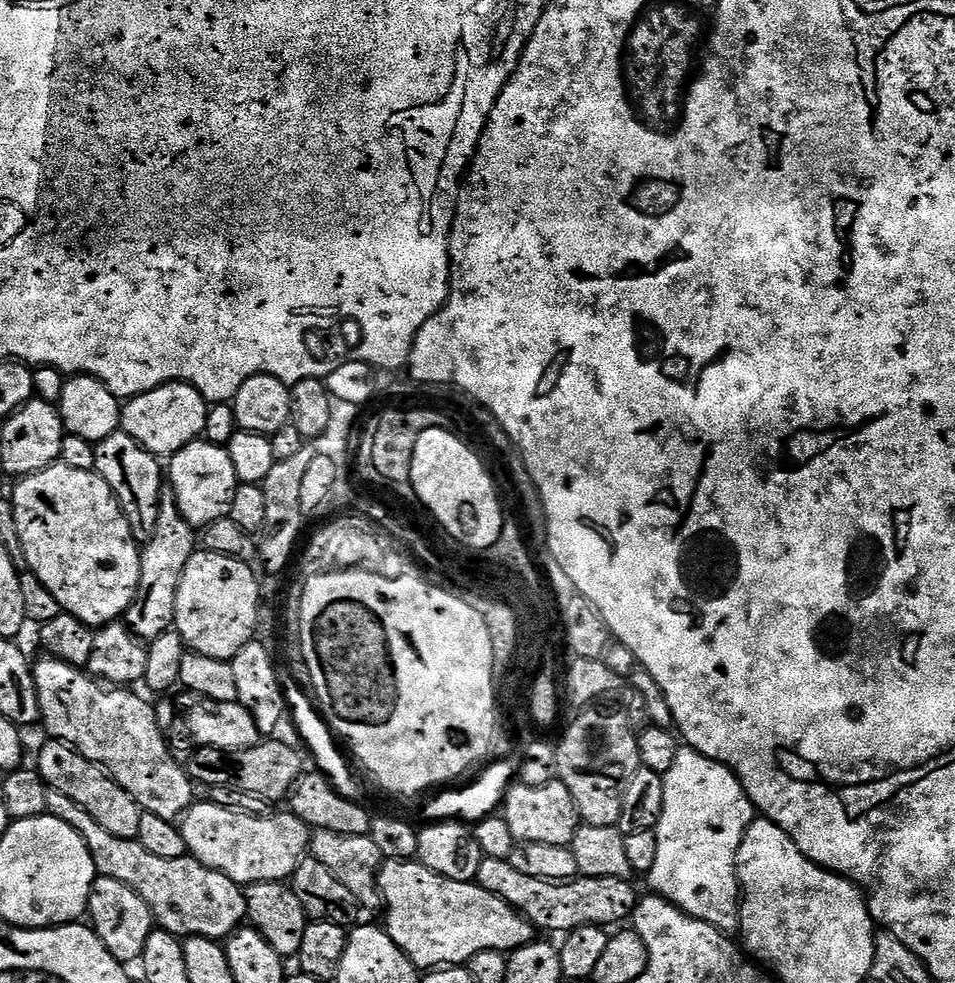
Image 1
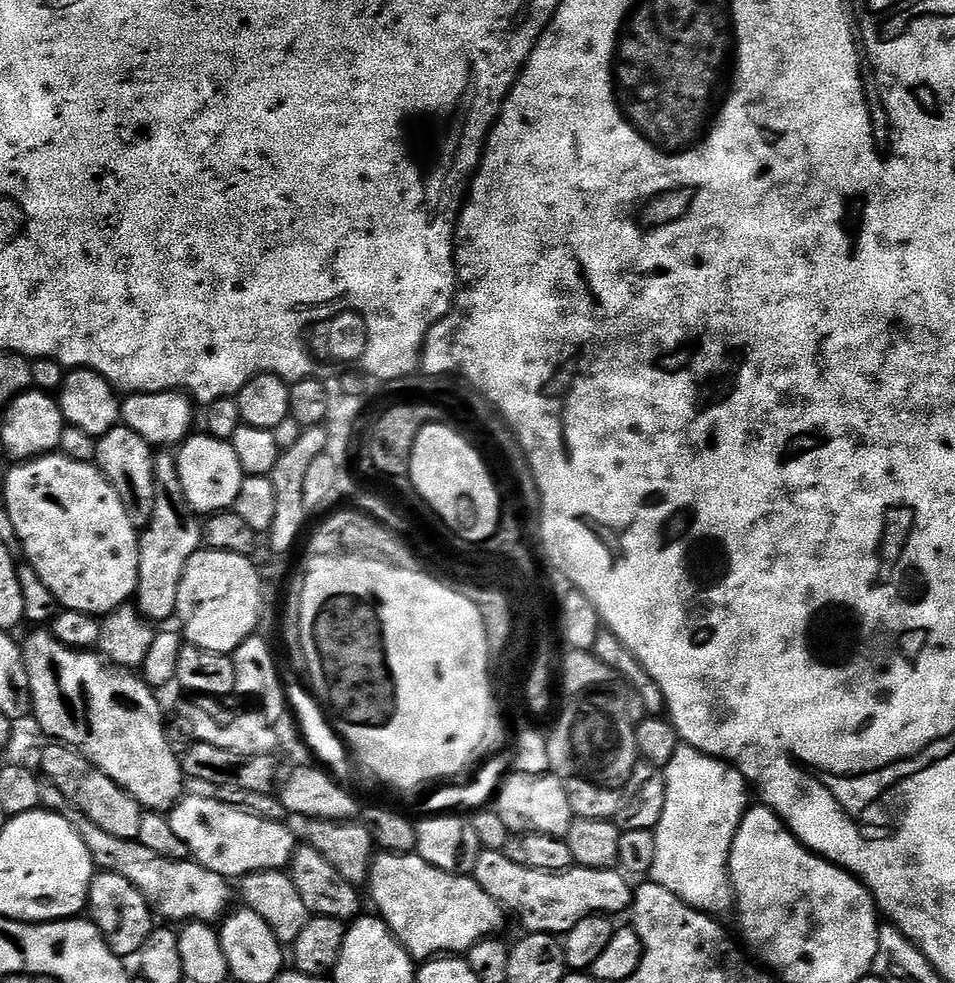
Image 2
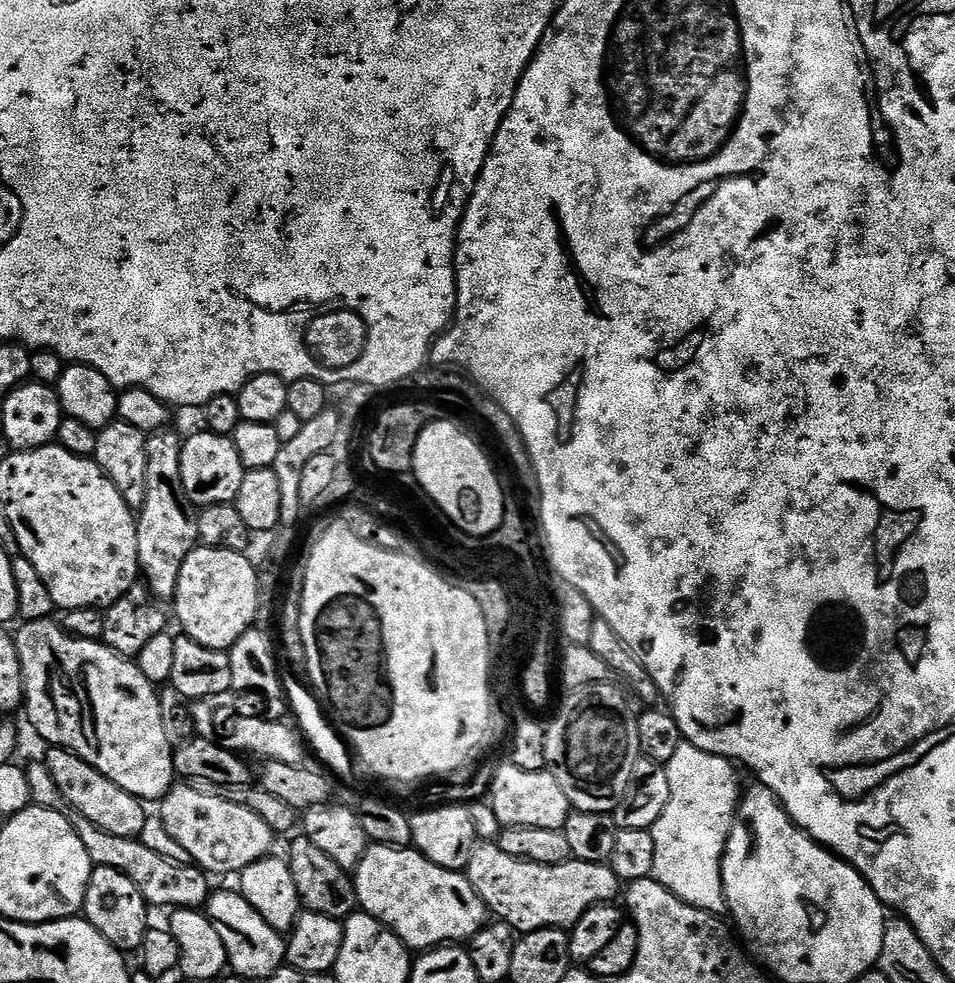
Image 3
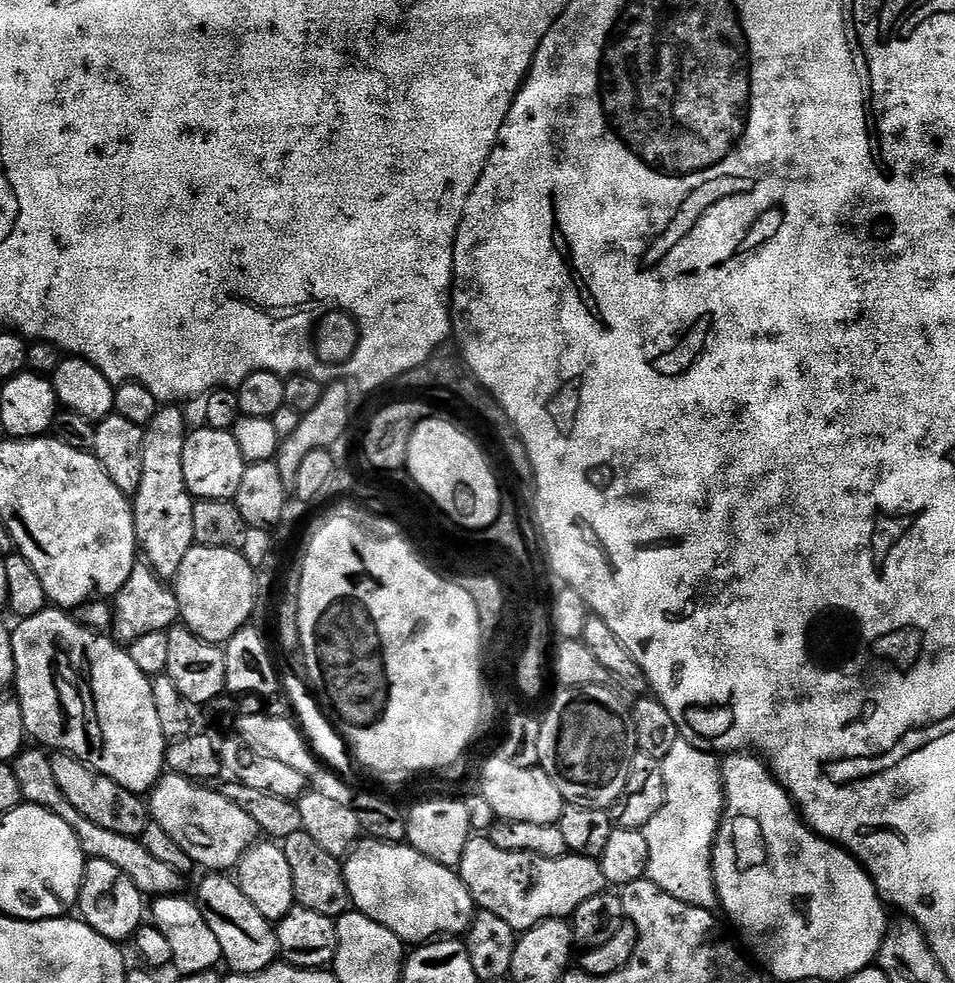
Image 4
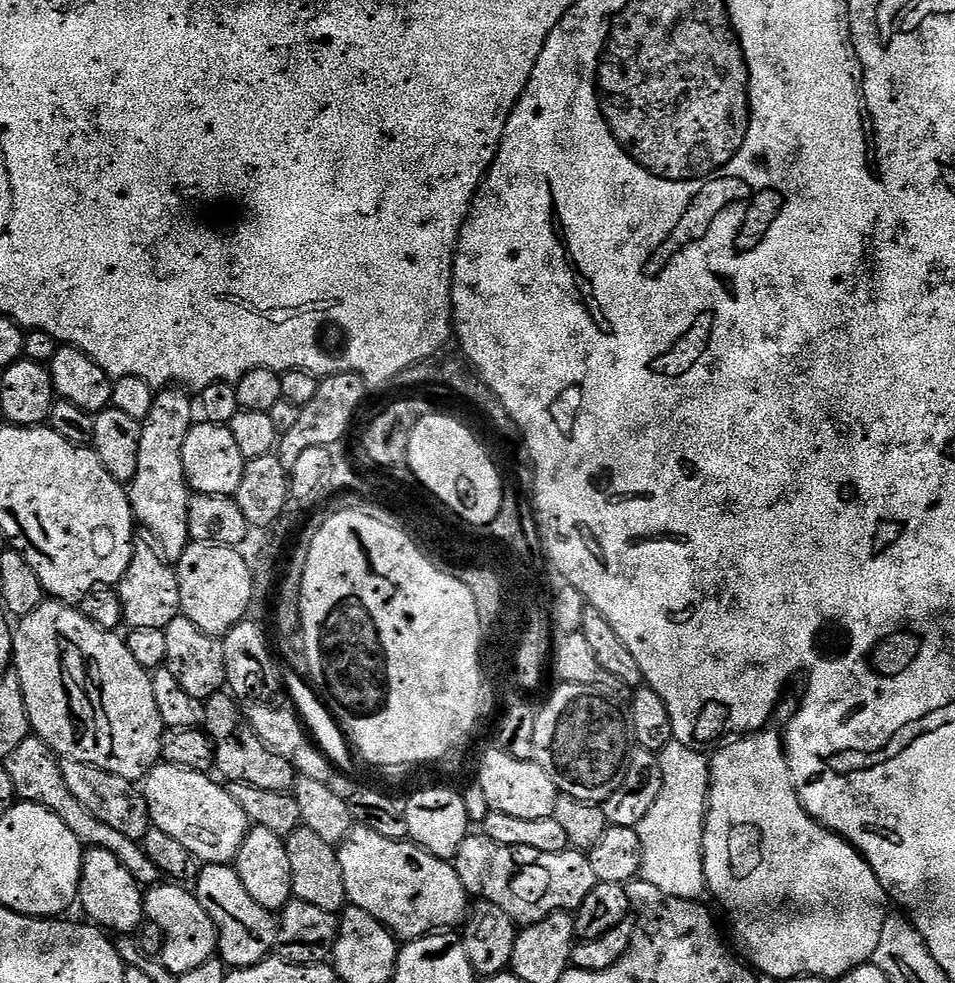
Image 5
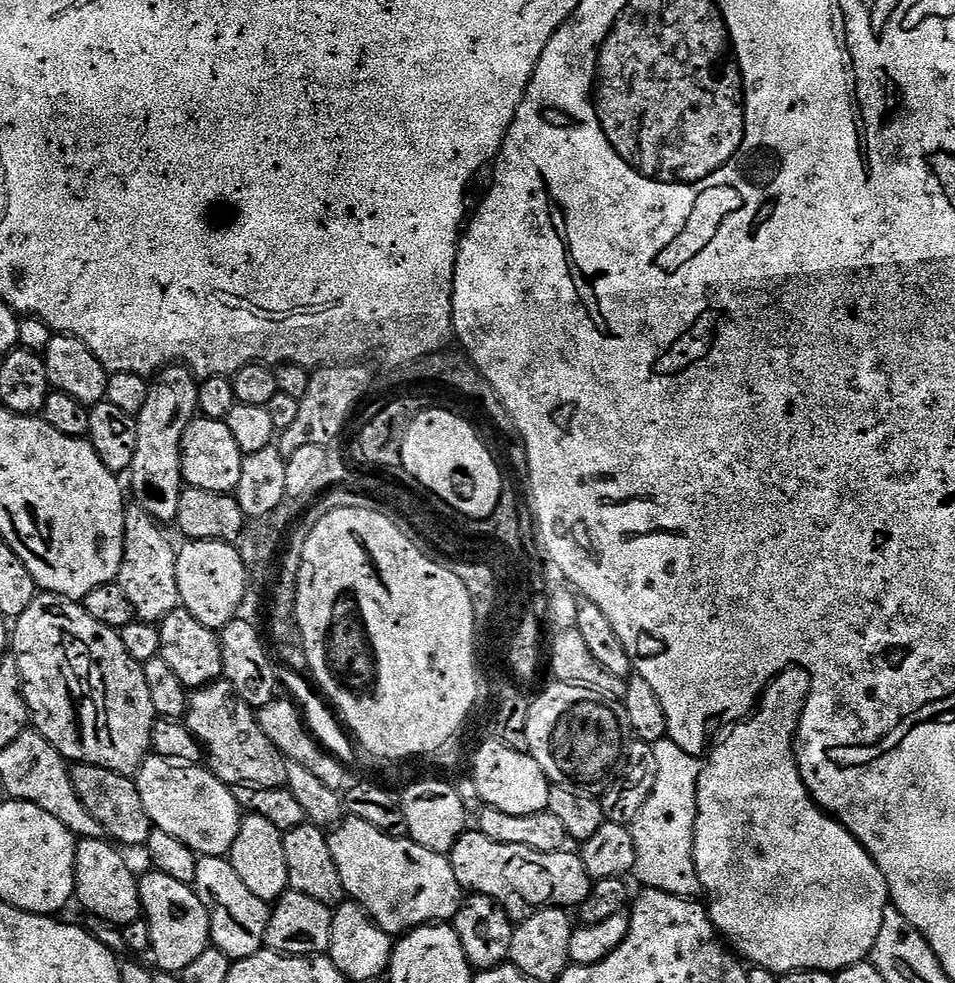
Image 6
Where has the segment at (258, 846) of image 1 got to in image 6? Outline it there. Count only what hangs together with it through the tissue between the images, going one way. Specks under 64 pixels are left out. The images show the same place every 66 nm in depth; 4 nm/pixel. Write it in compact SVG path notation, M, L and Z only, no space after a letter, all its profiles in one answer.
M152 754L140 765L134 779L138 794L142 794L142 806L146 806L146 814L150 814L155 827L166 830L166 834L174 834L178 842L186 842L186 846L190 846L190 850L194 850L197 857L227 857L231 853L234 838L238 838L242 809L234 798L232 788L220 781L213 772L208 771L207 767L182 764Z

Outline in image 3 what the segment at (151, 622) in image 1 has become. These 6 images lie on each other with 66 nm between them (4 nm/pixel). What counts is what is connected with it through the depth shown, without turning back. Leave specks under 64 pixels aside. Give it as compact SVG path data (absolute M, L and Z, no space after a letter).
M161 430L148 436L146 446L146 498L136 516L138 562L143 583L161 602L176 595L182 562L198 547L194 505L182 486L182 436Z

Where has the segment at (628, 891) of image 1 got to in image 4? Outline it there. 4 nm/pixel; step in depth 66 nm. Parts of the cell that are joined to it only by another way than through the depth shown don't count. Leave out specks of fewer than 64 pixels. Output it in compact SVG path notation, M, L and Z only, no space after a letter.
M484 834L473 835L466 842L466 851L462 854L458 871L466 890L470 890L477 909L498 914L498 918L503 918L518 934L529 932L544 920L568 920L574 910L578 910L578 906L586 902L586 898L594 898L594 894L605 891L606 888L599 860L571 854L562 858L542 858L529 852L498 850L498 846L494 846L494 842L490 842Z

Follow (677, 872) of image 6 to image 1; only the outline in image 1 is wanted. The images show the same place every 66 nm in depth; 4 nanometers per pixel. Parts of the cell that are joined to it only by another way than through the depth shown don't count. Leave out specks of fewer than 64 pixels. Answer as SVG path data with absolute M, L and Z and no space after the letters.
M687 746L680 747L678 750L678 758L674 758L674 766L670 766L670 770L666 770L662 775L664 777L662 814L660 815L660 821L657 822L654 829L656 837L658 838L658 858L654 861L654 866L646 874L646 880L648 880L649 886L652 887L649 889L663 900L668 900L674 906L678 906L686 914L690 914L694 918L698 918L707 924L714 925L719 932L725 934L735 933L740 926L740 901L742 899L740 879L736 877L736 859L738 858L738 850L742 846L742 838L746 834L746 830L758 816L756 809L752 806L752 800L748 797L746 790L740 784L740 779L738 779L726 765L719 764L716 760L706 758L698 750Z

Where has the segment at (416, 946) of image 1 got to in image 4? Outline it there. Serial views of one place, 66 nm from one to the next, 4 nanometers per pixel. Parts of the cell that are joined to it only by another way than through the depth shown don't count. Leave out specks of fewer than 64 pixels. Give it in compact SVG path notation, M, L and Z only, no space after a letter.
M361 839L348 853L343 865L352 908L366 914L366 918L374 918L374 922L386 926L386 930L390 930L397 938L403 940L405 945L419 946L437 938L459 937L467 933L478 911L470 890L466 890L462 882L459 871L426 858L426 854L414 850L407 842L391 844L385 840Z

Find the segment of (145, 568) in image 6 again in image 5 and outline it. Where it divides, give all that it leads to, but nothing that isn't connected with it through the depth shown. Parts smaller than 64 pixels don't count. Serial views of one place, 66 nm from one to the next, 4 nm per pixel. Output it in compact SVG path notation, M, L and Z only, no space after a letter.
M137 539L132 545L130 566L126 566L126 574L122 574L118 591L124 624L129 629L158 630L170 626L170 622L174 622L174 618L182 614L178 578L175 567L165 560L155 543L151 539L143 539Z

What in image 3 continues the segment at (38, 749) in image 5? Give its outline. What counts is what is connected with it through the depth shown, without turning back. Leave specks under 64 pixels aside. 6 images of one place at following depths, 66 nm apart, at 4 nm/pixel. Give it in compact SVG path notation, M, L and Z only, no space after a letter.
M43 762L27 765L24 772L29 782L29 792L32 795L31 803L37 808L49 808L62 813L70 822L70 826L74 826L78 838L82 838L82 846L86 846L86 854L90 854L93 865L101 868L113 868L126 874L126 878L130 878L130 882L134 882L134 886L138 886L138 890L142 890L142 898L153 909L199 909L201 906L207 905L210 895L210 887L208 888L210 876L203 868L195 863L175 864L166 858L161 858L159 854L153 854L147 846L142 846L142 842L138 838L134 840L118 838L114 834L106 834L106 830L98 830L98 826L94 826L94 822L90 822L90 818L78 814L78 810L71 808L66 802L66 798L62 798L62 790L58 790L58 786L54 786L54 778L50 778L50 770Z

